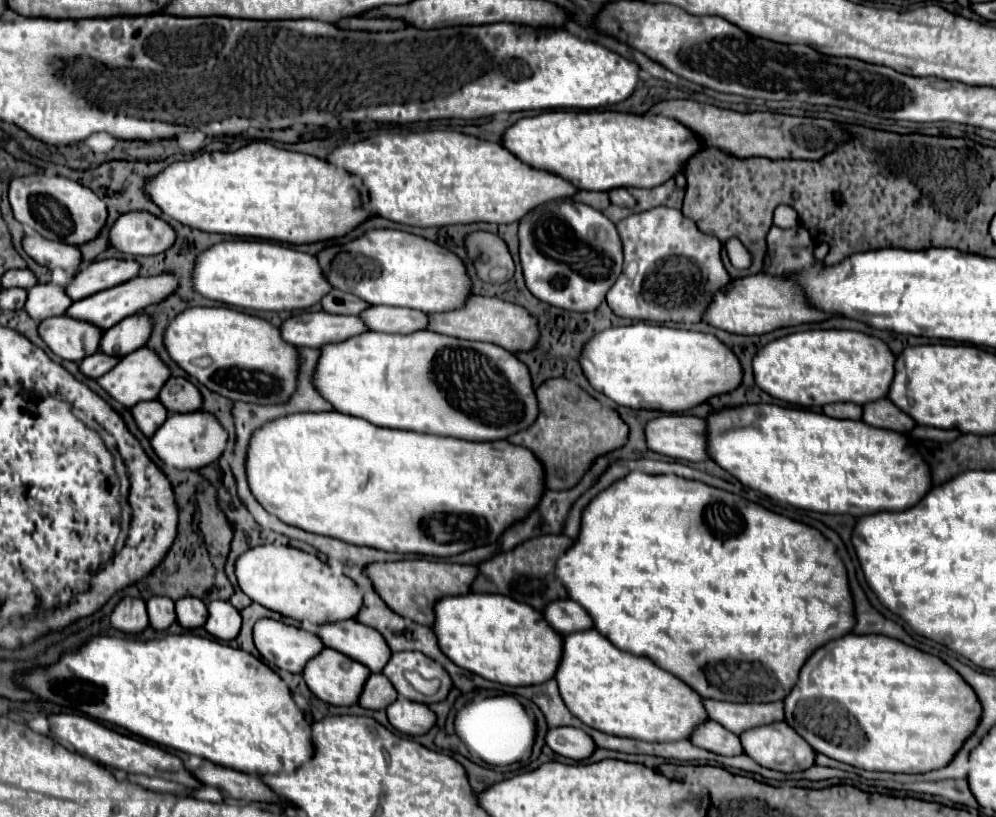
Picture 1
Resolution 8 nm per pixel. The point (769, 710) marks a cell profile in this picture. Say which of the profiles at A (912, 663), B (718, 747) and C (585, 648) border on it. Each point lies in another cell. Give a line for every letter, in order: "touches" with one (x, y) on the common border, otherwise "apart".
A: touches (784, 710)
B: touches (725, 727)
C: touches (706, 709)

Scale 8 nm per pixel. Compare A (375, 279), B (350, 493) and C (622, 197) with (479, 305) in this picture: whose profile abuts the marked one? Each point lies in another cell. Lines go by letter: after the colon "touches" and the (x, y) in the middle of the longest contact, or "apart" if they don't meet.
A: touches (454, 309)
B: apart
C: apart

